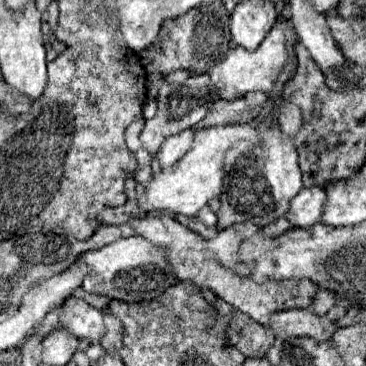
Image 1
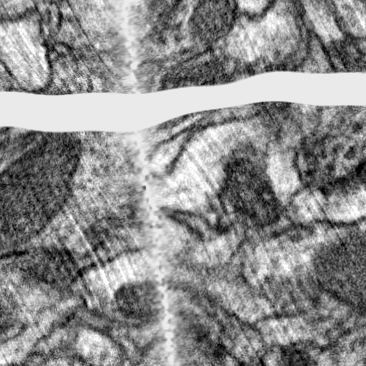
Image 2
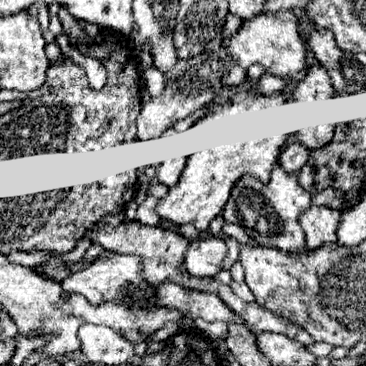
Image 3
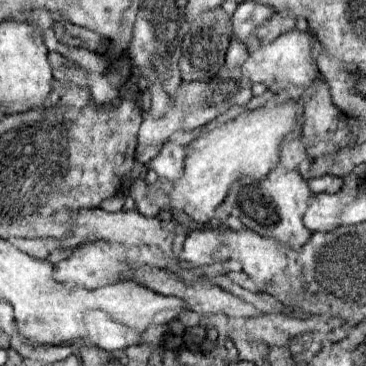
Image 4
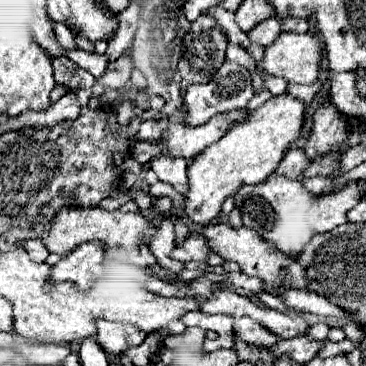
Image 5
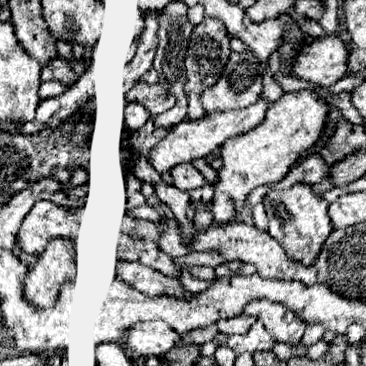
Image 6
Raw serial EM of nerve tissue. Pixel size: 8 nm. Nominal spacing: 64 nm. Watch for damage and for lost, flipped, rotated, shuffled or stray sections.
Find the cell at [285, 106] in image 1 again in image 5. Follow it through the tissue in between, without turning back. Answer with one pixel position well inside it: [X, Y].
[296, 162]

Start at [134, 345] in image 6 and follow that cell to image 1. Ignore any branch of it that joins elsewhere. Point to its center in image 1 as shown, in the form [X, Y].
[79, 319]

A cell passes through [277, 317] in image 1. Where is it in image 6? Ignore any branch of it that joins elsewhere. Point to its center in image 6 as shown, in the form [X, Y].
[256, 339]

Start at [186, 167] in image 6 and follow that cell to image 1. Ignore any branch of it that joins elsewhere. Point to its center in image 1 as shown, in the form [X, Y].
[174, 148]

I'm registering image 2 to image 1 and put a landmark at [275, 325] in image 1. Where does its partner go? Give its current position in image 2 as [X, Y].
[273, 330]

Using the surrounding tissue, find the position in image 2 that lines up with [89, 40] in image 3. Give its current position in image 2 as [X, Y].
[93, 54]

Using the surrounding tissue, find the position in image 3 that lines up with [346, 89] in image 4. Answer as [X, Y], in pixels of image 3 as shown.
[345, 79]

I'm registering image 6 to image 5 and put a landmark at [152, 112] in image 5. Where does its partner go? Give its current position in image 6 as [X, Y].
[162, 111]

